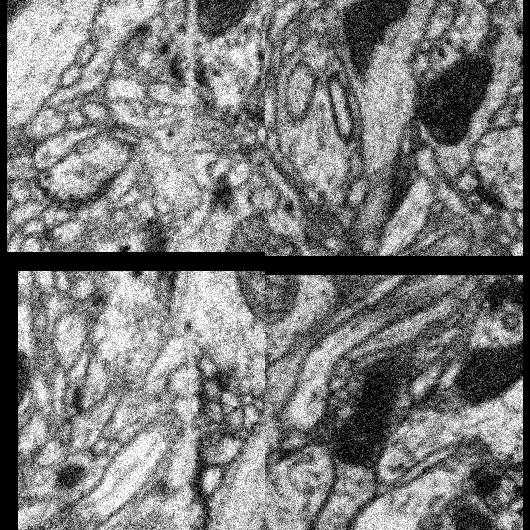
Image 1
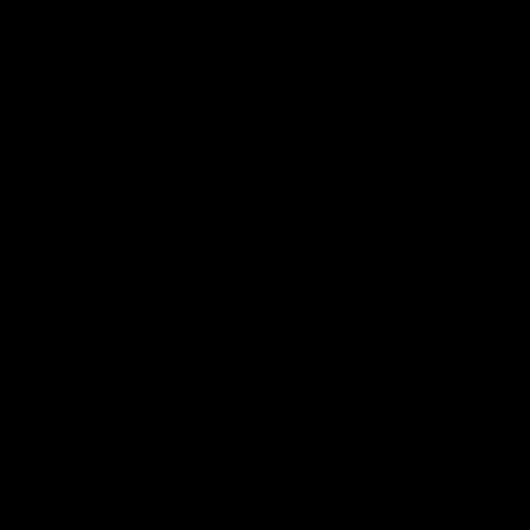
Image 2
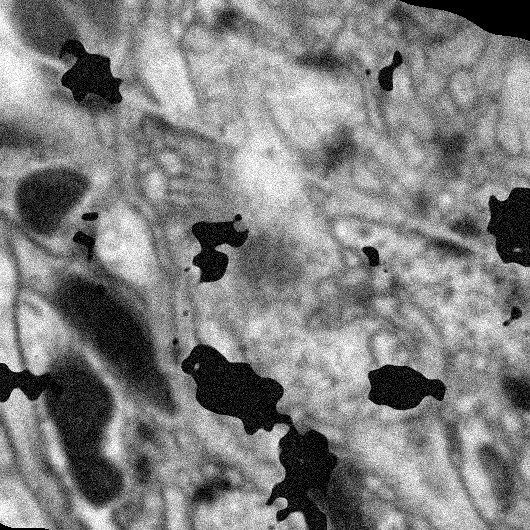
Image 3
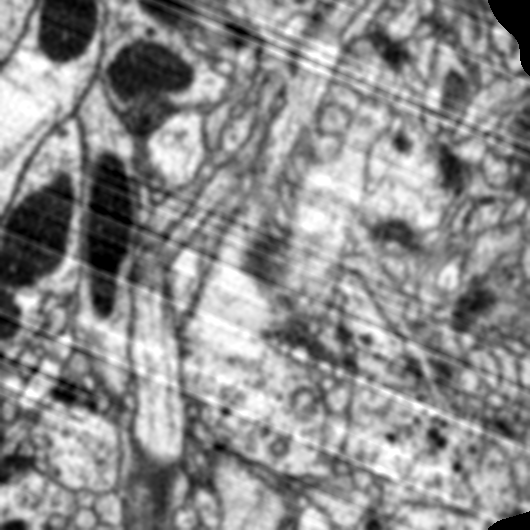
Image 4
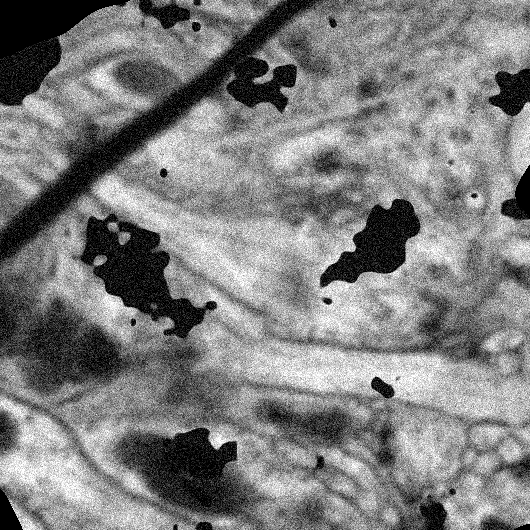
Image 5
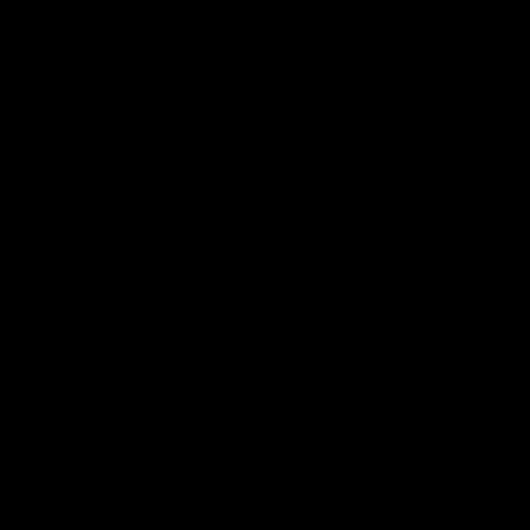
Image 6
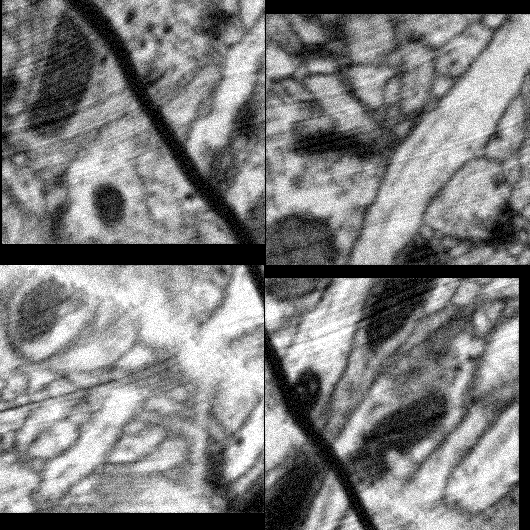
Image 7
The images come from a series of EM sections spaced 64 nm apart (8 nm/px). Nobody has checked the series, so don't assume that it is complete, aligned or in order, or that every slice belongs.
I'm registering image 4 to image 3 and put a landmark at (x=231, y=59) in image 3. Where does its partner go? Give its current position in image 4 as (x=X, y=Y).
(x=376, y=88)

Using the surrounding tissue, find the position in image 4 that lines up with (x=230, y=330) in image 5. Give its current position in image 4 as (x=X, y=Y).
(x=178, y=247)

